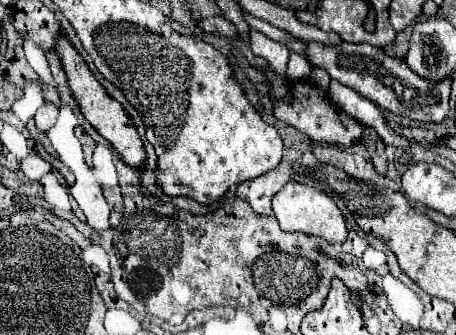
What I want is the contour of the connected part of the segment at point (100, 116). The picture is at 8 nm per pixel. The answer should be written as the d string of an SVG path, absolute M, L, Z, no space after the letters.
M59 38L59 48L57 48L57 52L59 52L59 58L61 58L61 62L63 62L63 68L65 68L65 72L67 72L69 88L71 88L71 92L73 92L73 96L75 96L75 100L77 100L81 112L83 112L83 116L91 122L91 126L93 126L105 140L109 140L109 142L113 144L113 148L121 154L121 158L123 158L129 166L133 166L133 168L143 168L143 166L145 166L145 160L147 160L147 152L145 152L145 148L143 148L143 142L141 142L141 138L139 138L139 134L137 134L135 124L131 122L131 118L127 116L127 112L123 110L123 106L121 106L115 98L111 98L111 96L107 94L107 90L97 82L97 78L93 76L93 72L89 70L89 66L83 62L83 58L79 56L79 52L71 46L71 42L69 42L67 38Z

